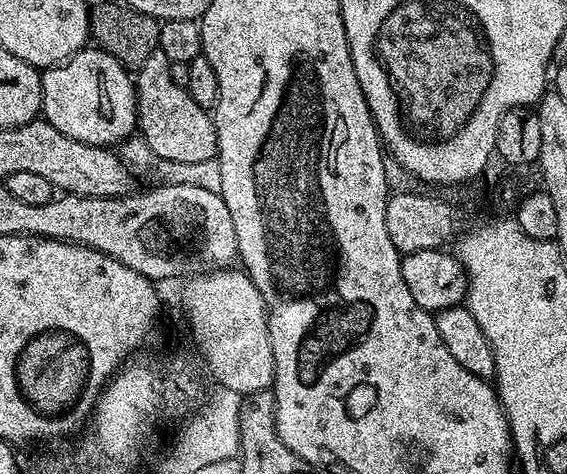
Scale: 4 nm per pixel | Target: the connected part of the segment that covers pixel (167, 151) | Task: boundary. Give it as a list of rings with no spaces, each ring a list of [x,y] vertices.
[[[155,51],[134,73],[137,132],[160,160],[169,162],[205,162],[216,159],[219,151],[212,113],[197,106],[186,88],[173,82],[171,61]]]

